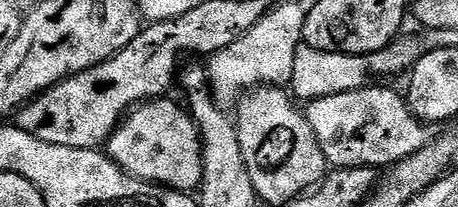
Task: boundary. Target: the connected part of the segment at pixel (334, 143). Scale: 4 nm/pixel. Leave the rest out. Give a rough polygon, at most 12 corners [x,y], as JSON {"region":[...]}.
{"region":[[385,85],[308,100],[330,168],[391,169],[435,137]]}

